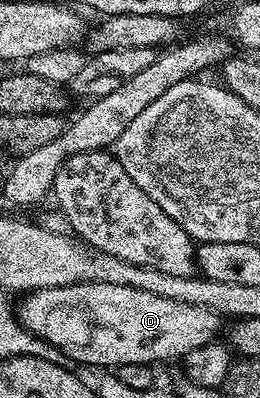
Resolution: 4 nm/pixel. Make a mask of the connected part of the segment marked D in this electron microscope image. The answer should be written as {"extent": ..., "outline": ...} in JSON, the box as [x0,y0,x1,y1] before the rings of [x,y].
{"extent":[18,283,221,369],"outline":[[[75,283],[65,287],[47,287],[30,291],[18,303],[18,318],[24,328],[41,339],[49,348],[57,347],[68,359],[85,363],[88,367],[115,369],[122,365],[146,363],[156,365],[159,359],[183,360],[198,346],[206,346],[217,338],[221,316],[202,305],[186,305],[182,301],[170,301],[170,297],[158,297],[156,293],[134,289],[128,285],[109,283]]]}

